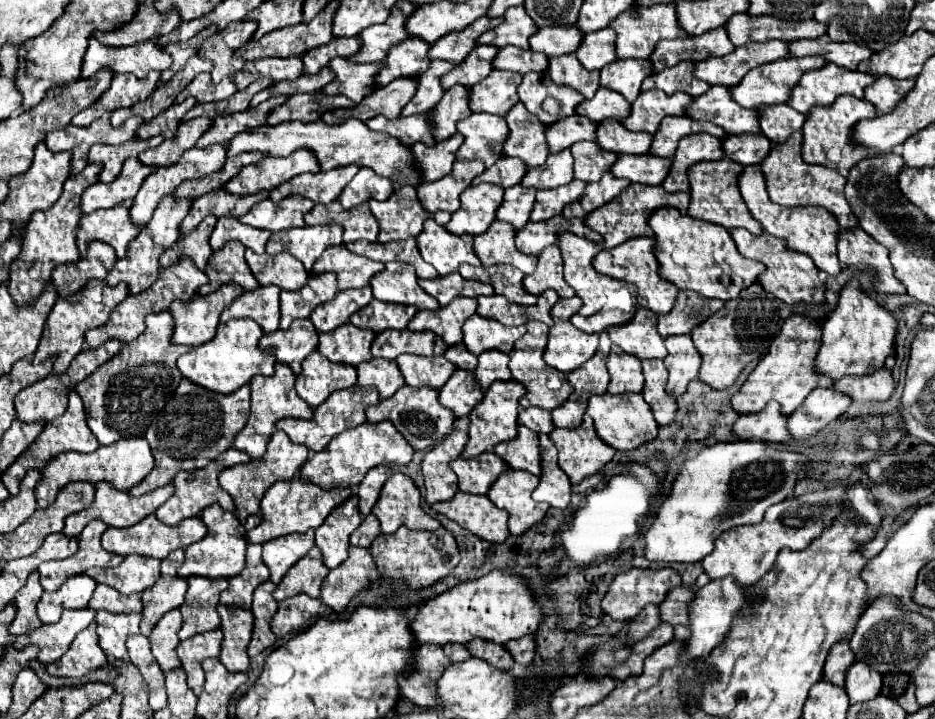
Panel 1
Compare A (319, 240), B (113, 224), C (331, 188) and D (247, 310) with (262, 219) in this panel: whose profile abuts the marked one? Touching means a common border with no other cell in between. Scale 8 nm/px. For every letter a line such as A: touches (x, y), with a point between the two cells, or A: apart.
A: touches (289, 228)
B: apart
C: touches (293, 195)
D: apart

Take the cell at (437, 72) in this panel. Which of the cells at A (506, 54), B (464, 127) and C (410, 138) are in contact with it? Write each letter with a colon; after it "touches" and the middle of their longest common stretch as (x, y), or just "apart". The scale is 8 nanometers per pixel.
A: apart
B: apart
C: touches (415, 114)

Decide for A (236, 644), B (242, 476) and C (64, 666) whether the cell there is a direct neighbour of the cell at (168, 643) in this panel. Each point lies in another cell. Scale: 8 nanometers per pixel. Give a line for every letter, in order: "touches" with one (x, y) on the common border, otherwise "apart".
A: apart
B: apart
C: apart

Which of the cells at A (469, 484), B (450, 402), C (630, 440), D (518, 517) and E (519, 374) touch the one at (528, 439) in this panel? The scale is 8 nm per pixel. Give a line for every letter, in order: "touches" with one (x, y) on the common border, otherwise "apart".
A: touches (501, 458)
B: apart
C: apart
D: touches (525, 470)
E: apart

